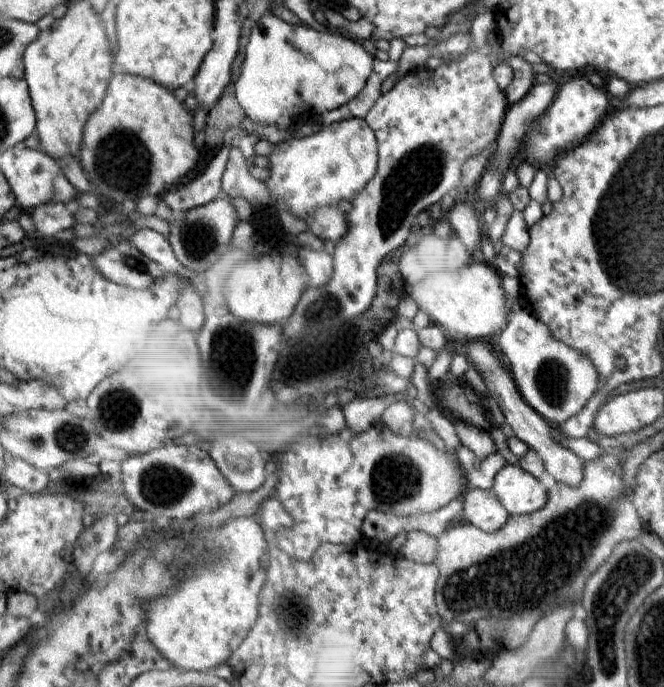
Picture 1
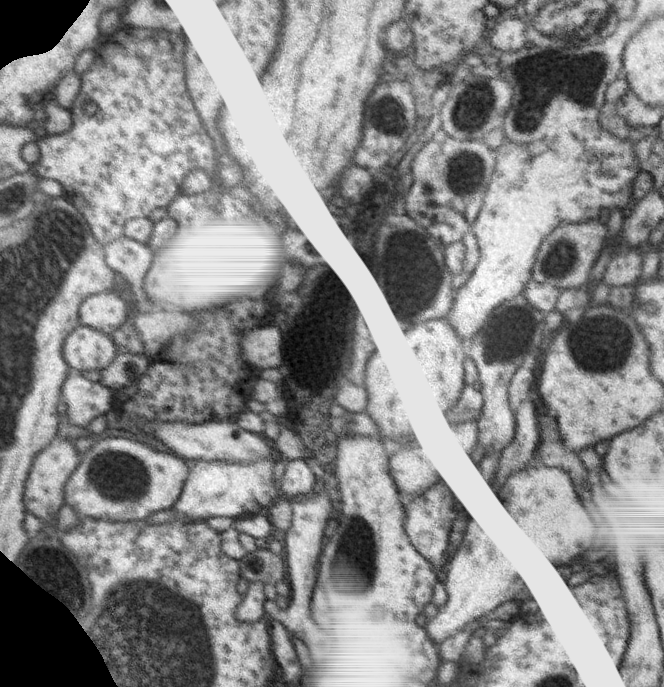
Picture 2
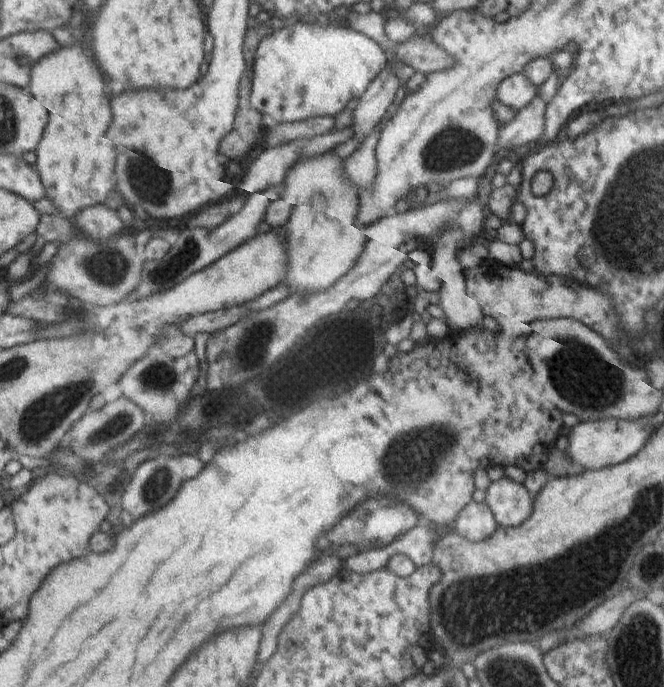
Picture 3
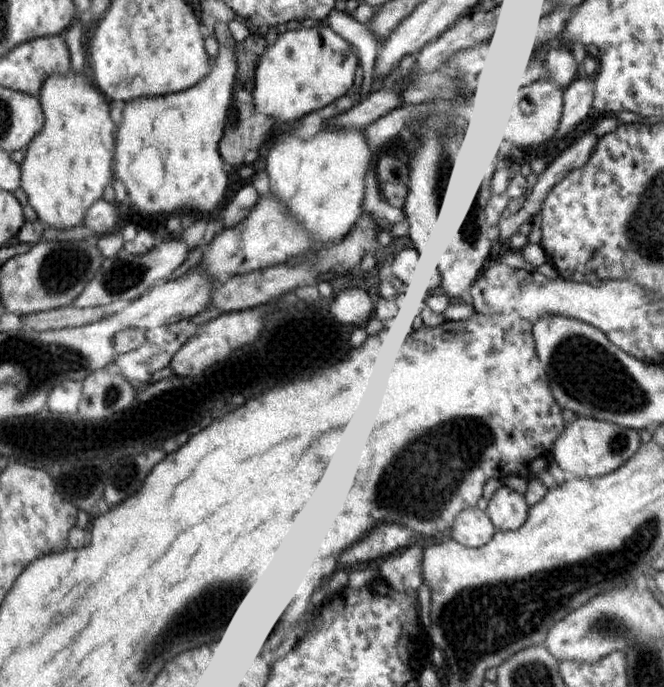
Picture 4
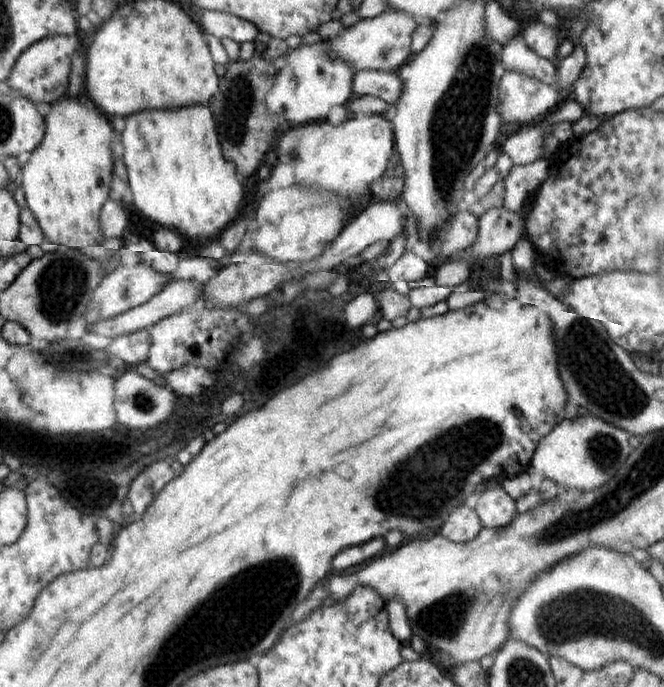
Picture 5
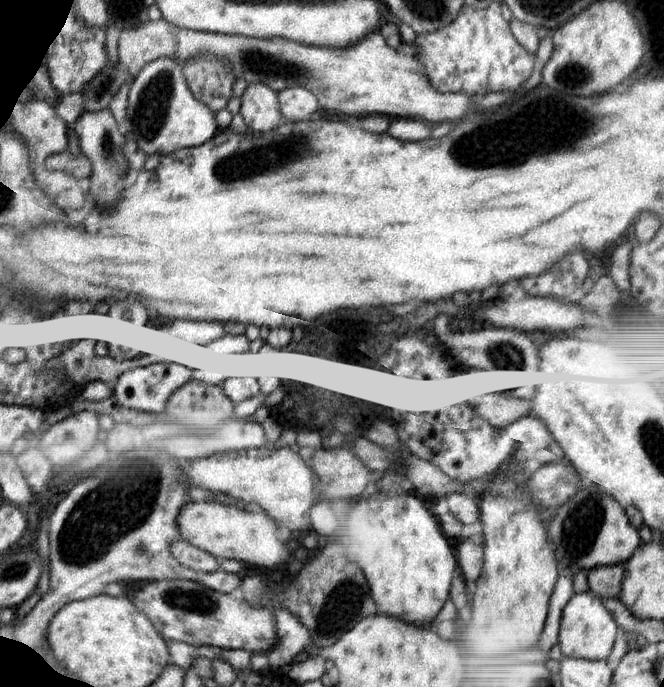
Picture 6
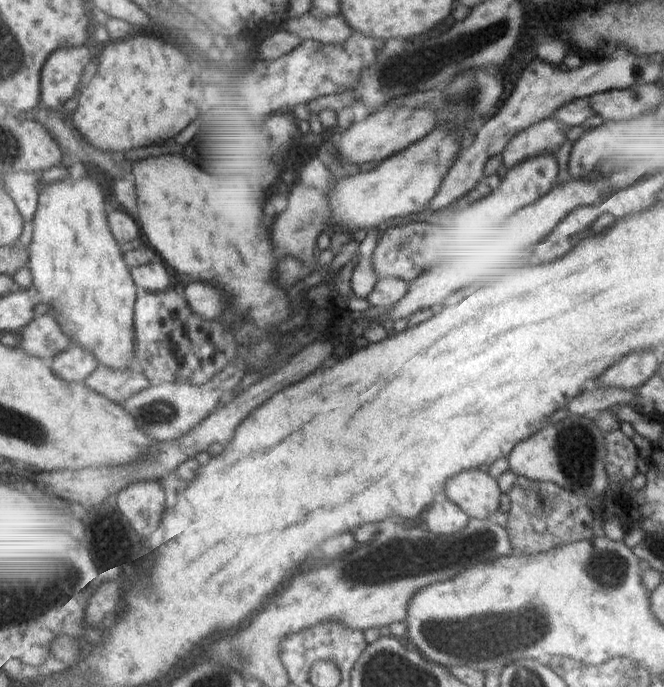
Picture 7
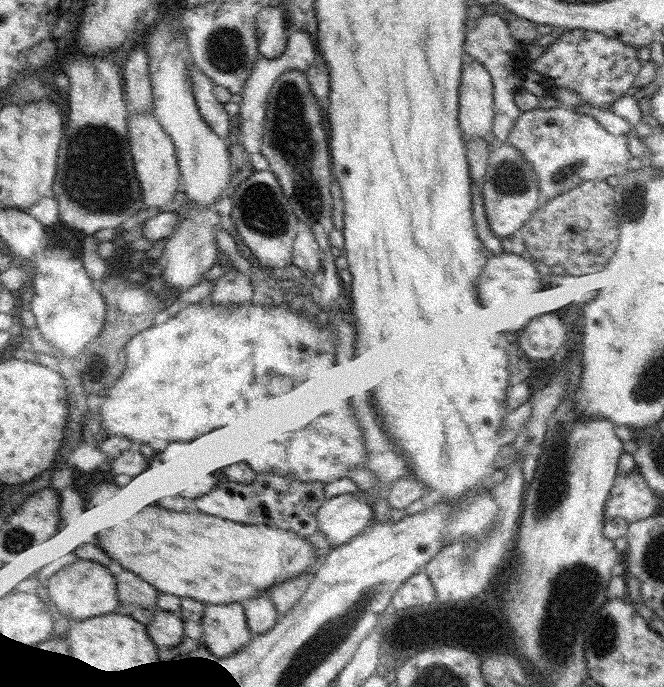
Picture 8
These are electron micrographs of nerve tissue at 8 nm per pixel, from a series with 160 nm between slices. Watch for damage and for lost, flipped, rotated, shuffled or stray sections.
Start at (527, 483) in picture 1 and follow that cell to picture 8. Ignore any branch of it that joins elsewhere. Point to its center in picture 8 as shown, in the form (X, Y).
(508, 279)

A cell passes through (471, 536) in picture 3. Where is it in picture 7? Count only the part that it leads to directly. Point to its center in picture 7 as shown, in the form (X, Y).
(444, 518)

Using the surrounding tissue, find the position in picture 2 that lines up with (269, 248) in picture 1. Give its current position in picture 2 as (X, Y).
(452, 369)

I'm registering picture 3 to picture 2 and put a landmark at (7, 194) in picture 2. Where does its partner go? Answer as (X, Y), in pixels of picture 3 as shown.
(483, 669)

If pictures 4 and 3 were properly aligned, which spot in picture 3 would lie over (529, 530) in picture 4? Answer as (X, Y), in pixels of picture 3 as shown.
(522, 527)

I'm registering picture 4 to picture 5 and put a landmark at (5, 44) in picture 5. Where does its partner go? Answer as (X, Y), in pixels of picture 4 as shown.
(7, 43)

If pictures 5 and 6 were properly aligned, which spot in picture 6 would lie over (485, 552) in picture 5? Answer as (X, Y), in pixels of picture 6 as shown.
(281, 67)

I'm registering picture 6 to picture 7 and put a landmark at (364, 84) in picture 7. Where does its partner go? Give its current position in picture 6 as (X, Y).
(196, 586)

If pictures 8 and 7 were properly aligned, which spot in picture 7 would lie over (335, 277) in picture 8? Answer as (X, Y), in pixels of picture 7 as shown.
(368, 345)

